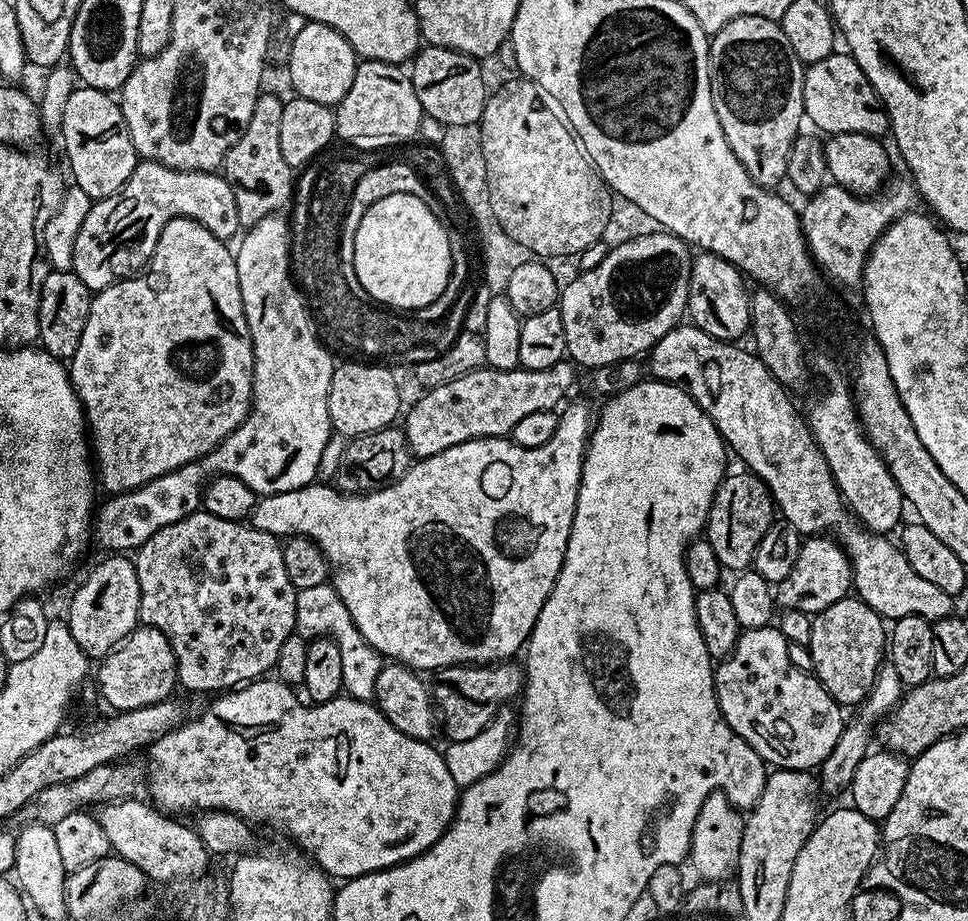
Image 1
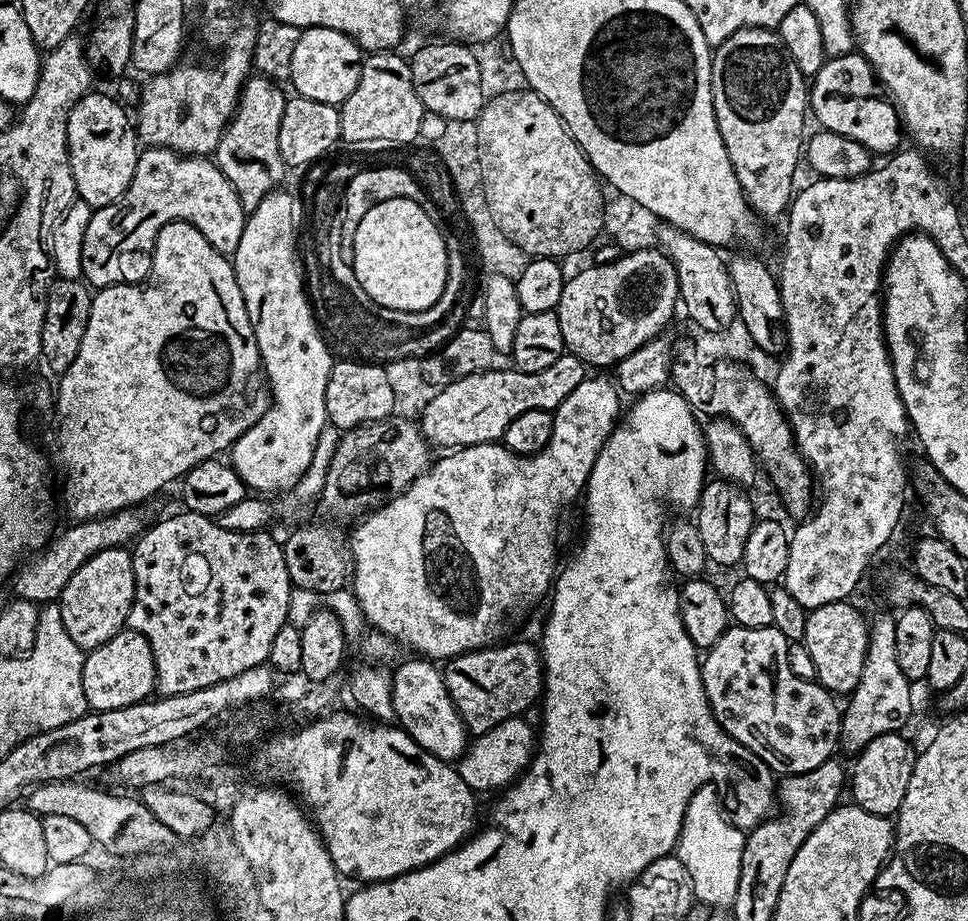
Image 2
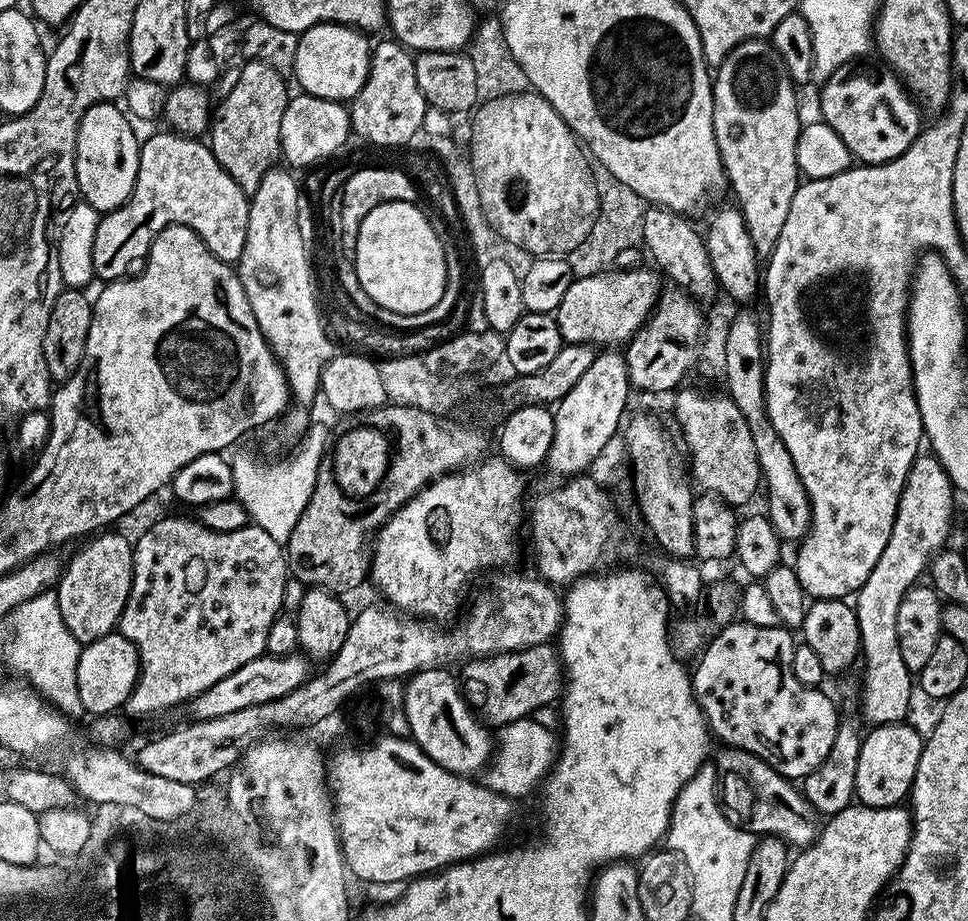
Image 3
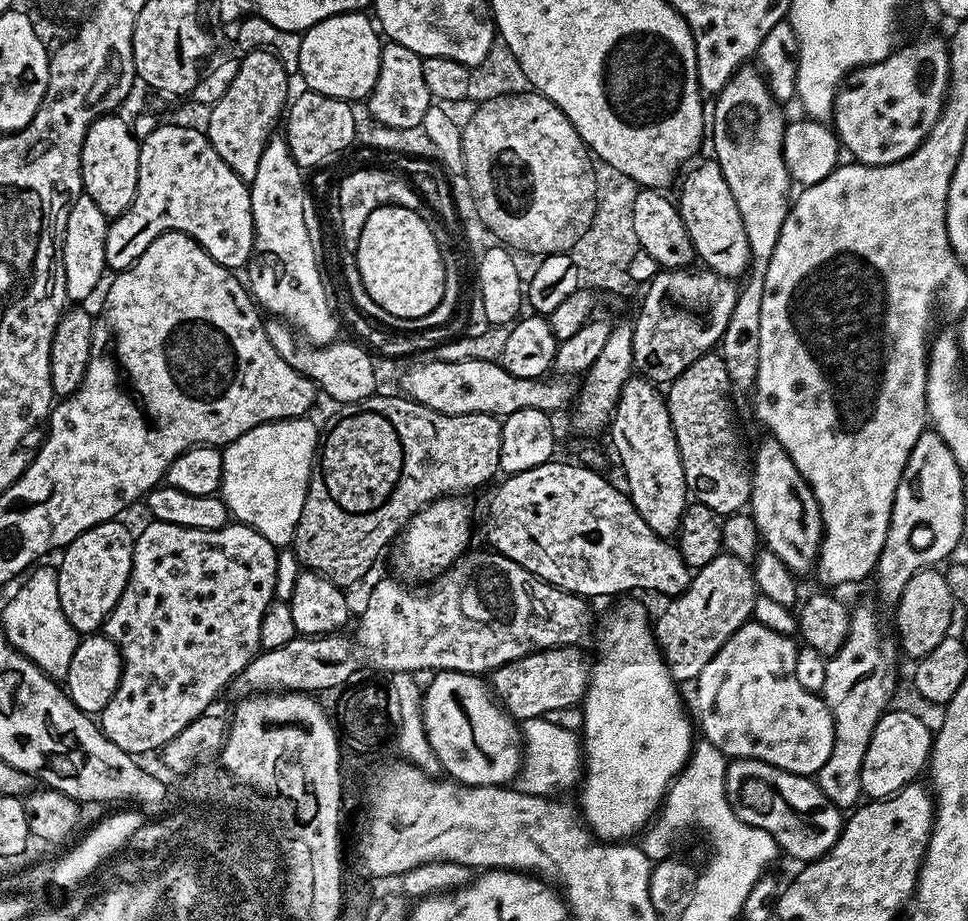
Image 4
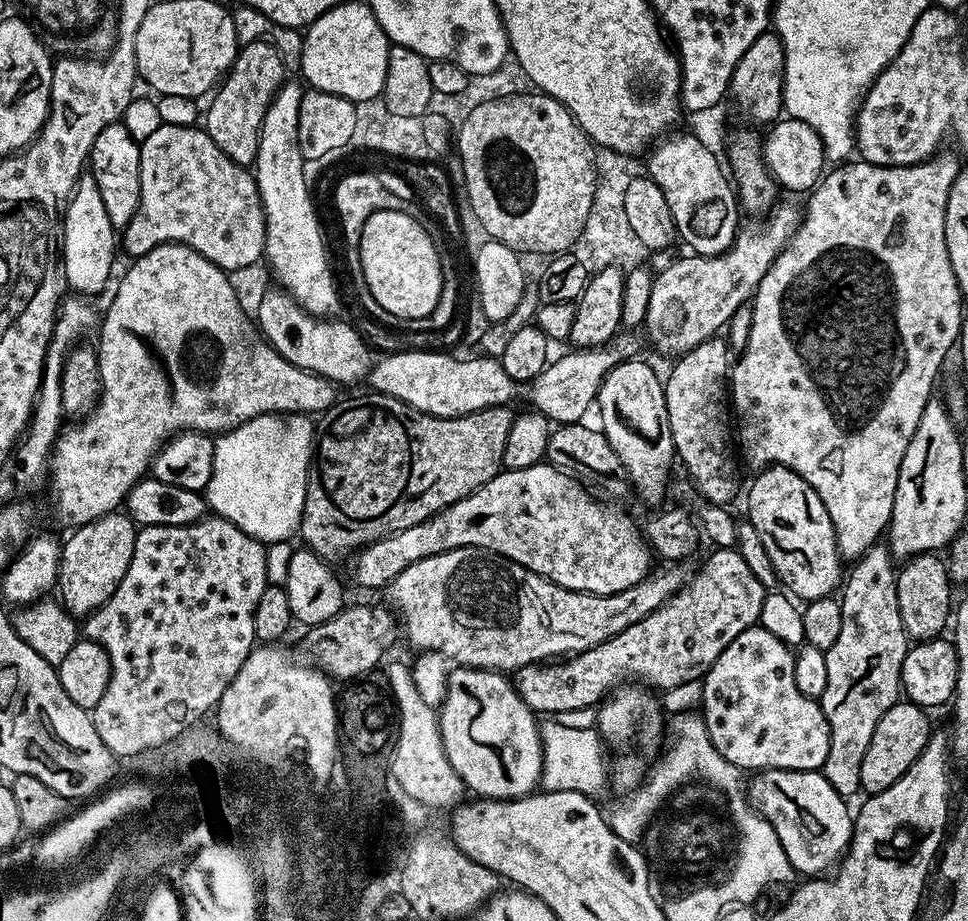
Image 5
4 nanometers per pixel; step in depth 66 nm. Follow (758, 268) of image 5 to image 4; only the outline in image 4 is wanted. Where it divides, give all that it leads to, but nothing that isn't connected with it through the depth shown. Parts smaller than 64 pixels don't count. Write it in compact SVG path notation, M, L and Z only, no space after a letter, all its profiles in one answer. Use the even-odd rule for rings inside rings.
M663 269L656 273L645 287L642 304L638 310L636 320L632 322L633 367L645 379L658 386L664 386L677 379L679 375L702 355L709 353L724 336L730 314L734 310L734 302L739 294L737 285L729 277L720 276L711 269Z

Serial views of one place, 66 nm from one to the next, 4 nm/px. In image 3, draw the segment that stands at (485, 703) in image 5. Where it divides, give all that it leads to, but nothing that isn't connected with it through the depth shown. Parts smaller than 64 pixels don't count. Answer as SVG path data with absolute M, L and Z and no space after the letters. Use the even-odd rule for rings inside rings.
M444 666L423 668L421 672L412 673L403 685L409 733L415 744L438 766L457 774L476 774L494 755L494 736L473 712L457 677L448 672L451 671Z

